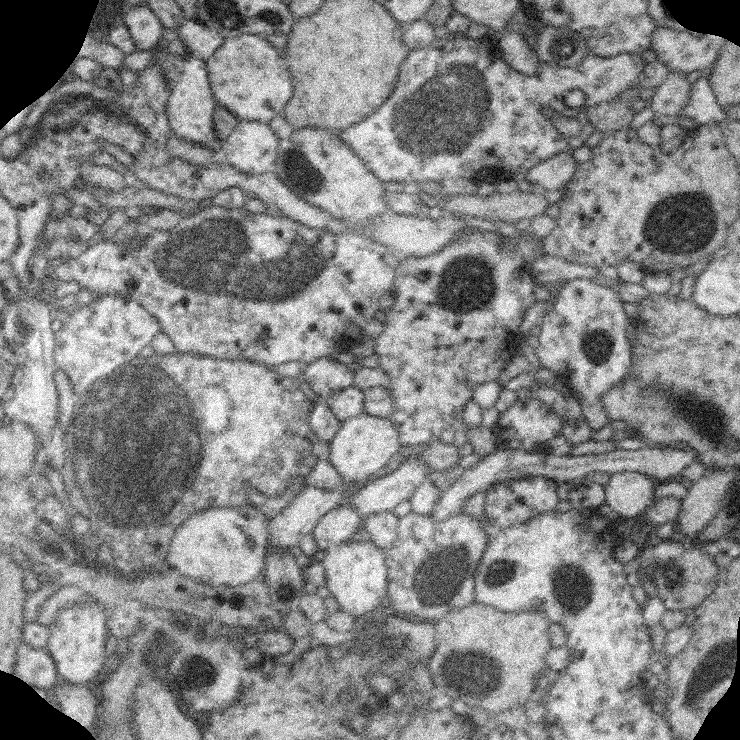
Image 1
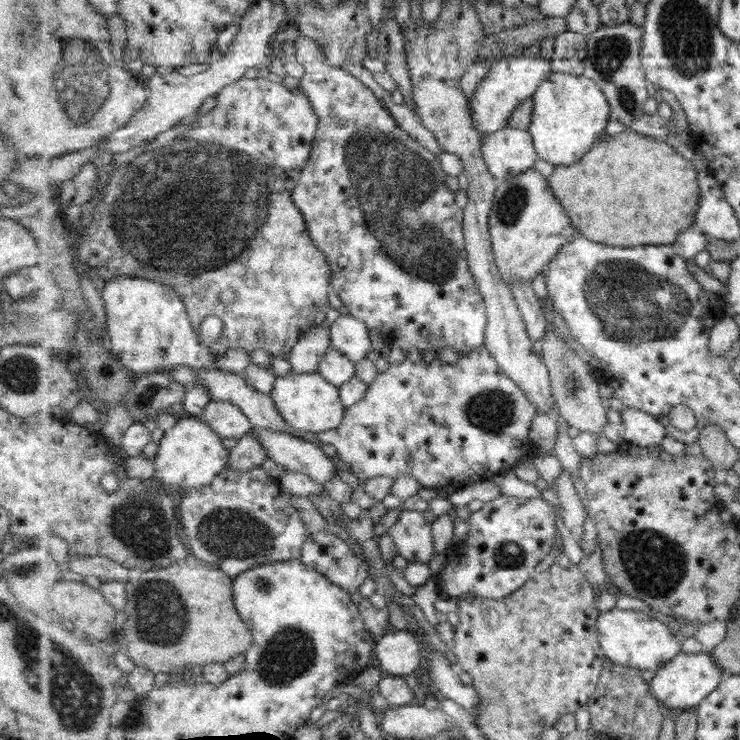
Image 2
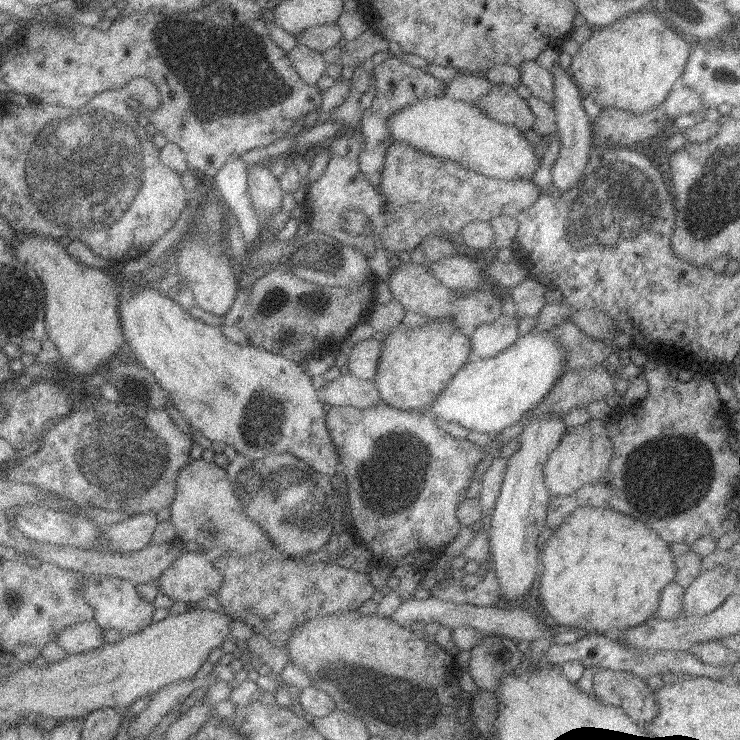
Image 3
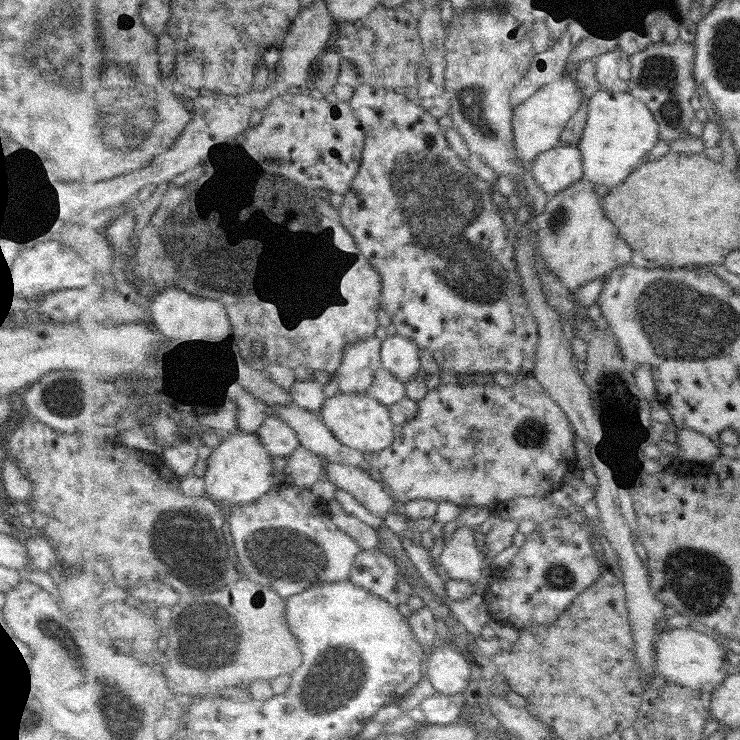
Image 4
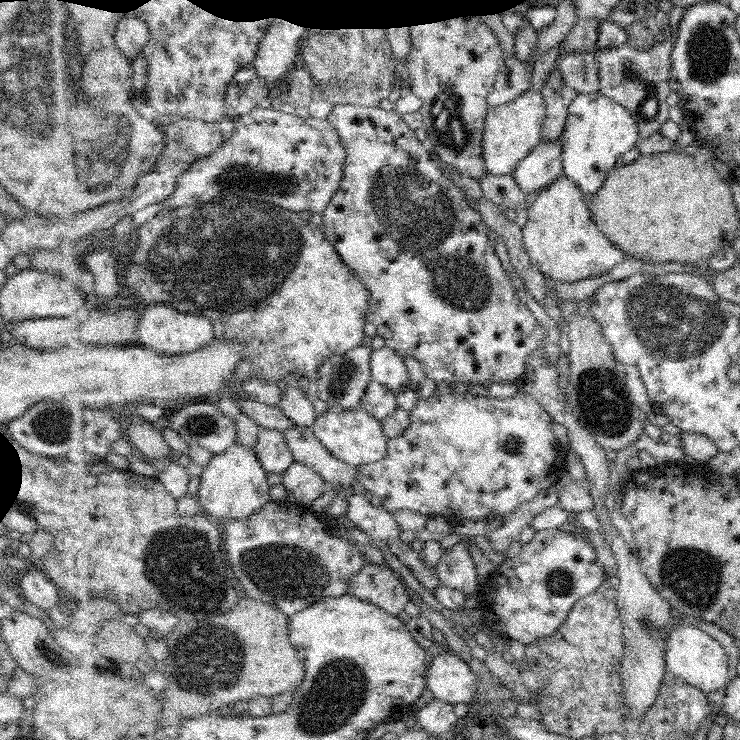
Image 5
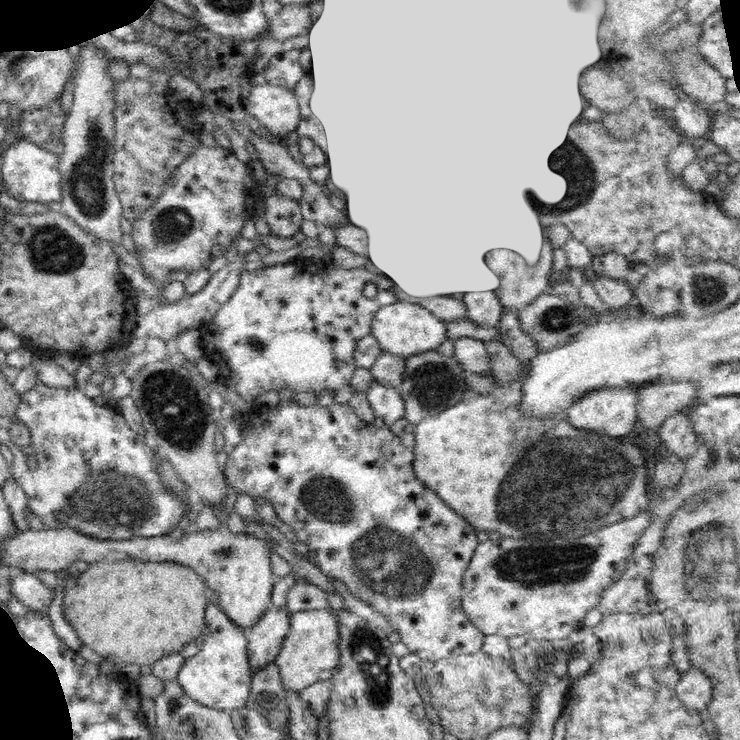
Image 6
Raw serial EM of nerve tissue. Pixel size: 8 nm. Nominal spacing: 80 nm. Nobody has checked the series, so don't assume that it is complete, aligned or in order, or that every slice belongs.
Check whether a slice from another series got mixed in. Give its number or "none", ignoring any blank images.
3

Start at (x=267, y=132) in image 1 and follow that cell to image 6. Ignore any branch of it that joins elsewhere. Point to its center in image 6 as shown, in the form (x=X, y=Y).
(x=263, y=641)

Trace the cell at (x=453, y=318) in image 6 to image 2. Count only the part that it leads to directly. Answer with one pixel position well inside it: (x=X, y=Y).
(x=227, y=387)

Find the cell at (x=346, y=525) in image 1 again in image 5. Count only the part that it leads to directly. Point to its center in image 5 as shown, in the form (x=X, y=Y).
(x=272, y=447)

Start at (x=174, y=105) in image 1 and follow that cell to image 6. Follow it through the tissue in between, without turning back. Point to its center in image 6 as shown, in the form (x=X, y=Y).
(x=309, y=652)

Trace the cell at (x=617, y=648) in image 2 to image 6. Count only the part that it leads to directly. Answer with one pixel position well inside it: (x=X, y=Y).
(x=29, y=173)

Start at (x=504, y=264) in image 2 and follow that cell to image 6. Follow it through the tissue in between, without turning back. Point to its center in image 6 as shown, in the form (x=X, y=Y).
(x=236, y=565)

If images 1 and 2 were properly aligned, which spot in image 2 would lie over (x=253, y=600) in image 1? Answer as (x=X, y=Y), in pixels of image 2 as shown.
(x=113, y=385)

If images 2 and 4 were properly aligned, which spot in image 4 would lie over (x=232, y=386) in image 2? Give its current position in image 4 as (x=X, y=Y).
(x=277, y=407)

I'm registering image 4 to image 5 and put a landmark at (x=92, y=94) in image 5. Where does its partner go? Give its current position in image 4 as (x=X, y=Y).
(x=121, y=67)

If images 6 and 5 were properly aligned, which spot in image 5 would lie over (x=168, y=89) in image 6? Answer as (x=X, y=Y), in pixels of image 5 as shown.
(x=553, y=714)

